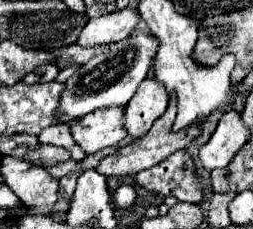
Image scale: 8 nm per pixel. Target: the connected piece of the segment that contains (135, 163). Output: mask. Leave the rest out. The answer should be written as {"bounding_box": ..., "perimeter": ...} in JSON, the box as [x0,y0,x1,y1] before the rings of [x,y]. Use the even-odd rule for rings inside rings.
{"bounding_box":[96,99,200,177],"perimeter":[[[170,99],[170,105],[166,109],[166,113],[154,121],[152,129],[138,141],[138,143],[130,143],[122,149],[118,149],[114,155],[108,155],[104,159],[100,159],[100,163],[96,165],[96,171],[100,171],[102,175],[112,175],[112,177],[124,177],[124,175],[136,175],[142,169],[148,169],[160,161],[164,161],[168,155],[172,155],[178,149],[184,149],[198,133],[200,133],[200,123],[198,127],[186,127],[186,131],[172,131],[172,123],[174,123],[174,115],[176,115],[176,107],[174,107],[174,99]]]}

